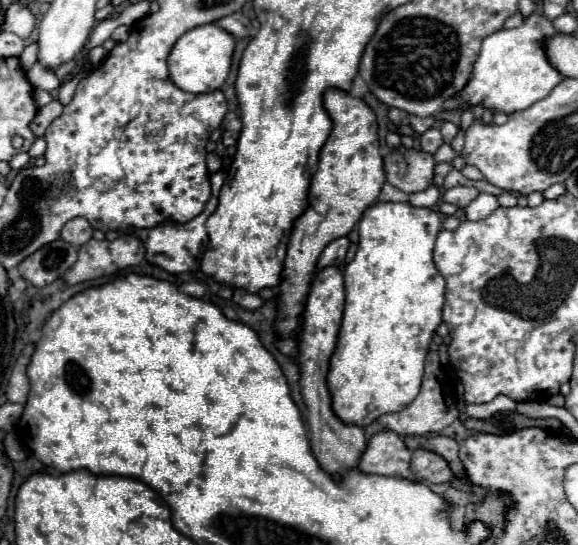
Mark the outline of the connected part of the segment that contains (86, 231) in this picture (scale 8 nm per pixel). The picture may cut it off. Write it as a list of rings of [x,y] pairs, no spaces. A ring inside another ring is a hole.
[[[72,218],[62,228],[62,240],[68,244],[82,246],[90,238],[92,238],[92,226],[88,224],[86,218]]]

